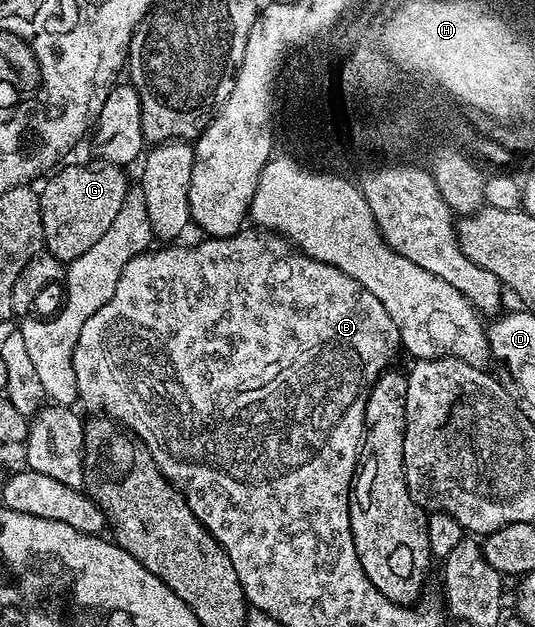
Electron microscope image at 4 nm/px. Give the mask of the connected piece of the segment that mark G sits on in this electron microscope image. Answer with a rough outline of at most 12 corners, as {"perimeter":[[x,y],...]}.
{"perimeter":[[111,164],[61,165],[39,191],[43,249],[73,262],[130,192]]}

